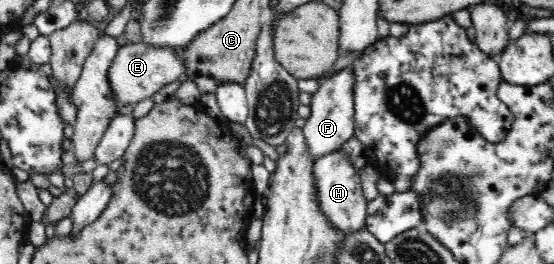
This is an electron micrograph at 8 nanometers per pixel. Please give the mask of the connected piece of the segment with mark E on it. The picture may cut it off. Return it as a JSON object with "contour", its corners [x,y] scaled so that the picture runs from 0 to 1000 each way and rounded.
{"contour":[[[233,163],[213,178],[199,250],[193,258],[191,280],[195,318],[199,318],[199,352],[202,352],[202,383],[208,409],[242,405],[251,386],[273,371],[282,348],[307,311],[314,311],[321,288],[334,273],[330,235],[319,223],[319,201],[301,182],[274,182],[258,163]]]}

